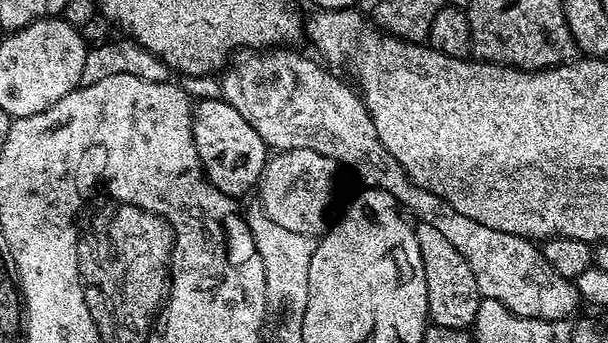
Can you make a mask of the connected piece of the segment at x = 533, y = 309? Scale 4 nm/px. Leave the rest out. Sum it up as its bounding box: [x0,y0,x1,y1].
[219,47,581,321]

